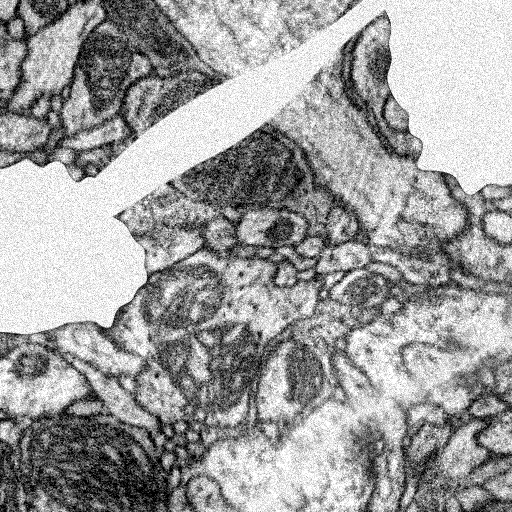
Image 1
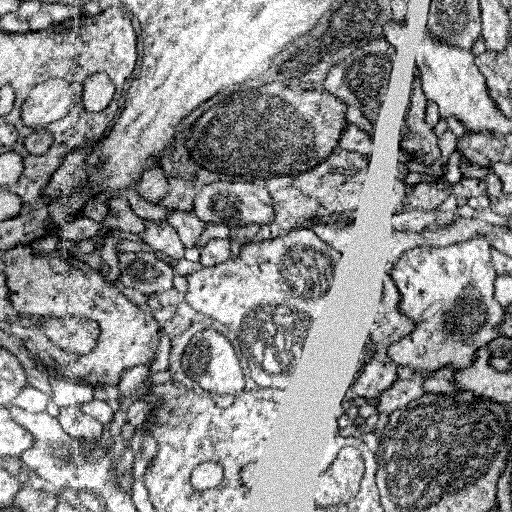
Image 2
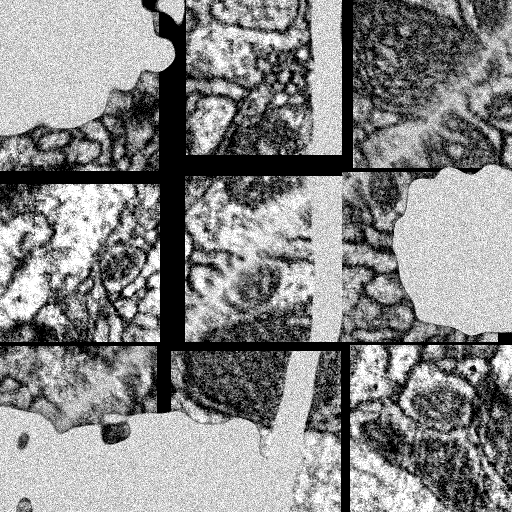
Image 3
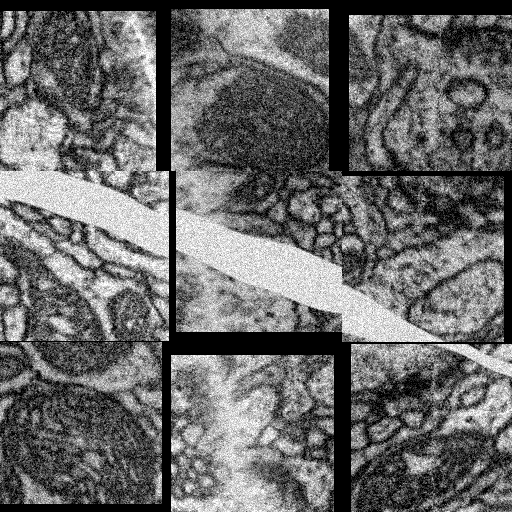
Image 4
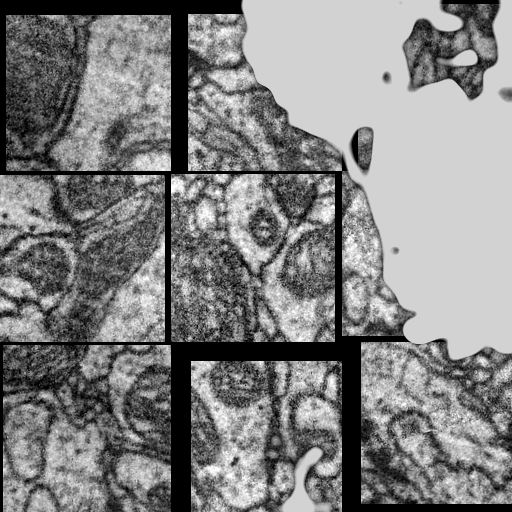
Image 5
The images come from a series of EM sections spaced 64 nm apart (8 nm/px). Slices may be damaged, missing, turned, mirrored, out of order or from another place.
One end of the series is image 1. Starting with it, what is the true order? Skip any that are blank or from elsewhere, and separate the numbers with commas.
1, 2, 5, 3, 4

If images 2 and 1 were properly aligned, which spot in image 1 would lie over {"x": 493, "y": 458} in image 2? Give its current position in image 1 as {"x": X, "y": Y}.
{"x": 36, "y": 474}

